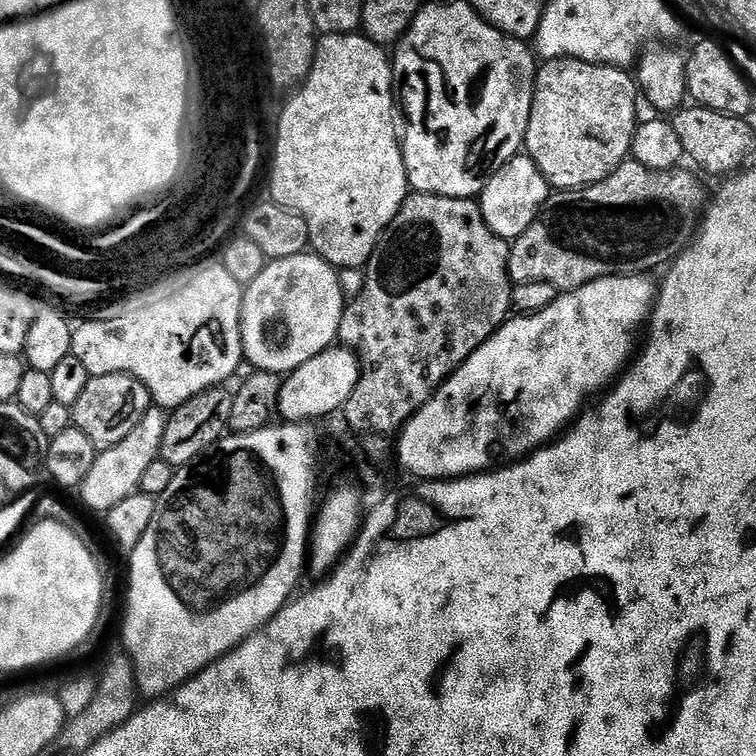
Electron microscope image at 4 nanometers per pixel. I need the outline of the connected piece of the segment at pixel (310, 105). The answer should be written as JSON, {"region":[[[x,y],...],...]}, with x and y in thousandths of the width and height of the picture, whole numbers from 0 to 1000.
{"region":[[[429,45],[422,49],[418,60],[418,79],[414,82],[417,101],[413,101],[407,116],[392,128],[386,142],[381,142],[376,153],[374,175],[370,177],[370,201],[357,201],[360,214],[360,234],[354,238],[354,249],[360,253],[358,269],[370,270],[374,275],[382,275],[393,280],[399,288],[405,288],[405,299],[410,299],[410,328],[417,337],[423,339],[438,349],[440,354],[480,356],[487,344],[495,336],[503,319],[509,316],[511,308],[517,303],[521,288],[529,282],[529,275],[542,258],[540,246],[540,226],[534,218],[534,198],[532,180],[524,175],[524,148],[526,153],[526,127],[521,120],[521,102],[519,99],[519,79],[504,60],[488,53],[480,45]]]}

